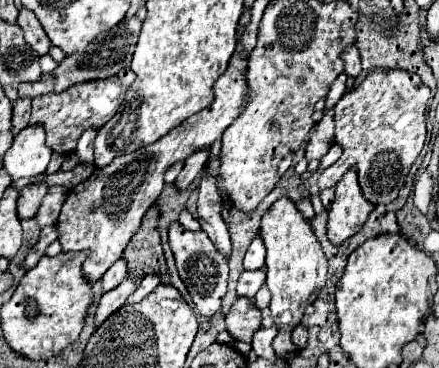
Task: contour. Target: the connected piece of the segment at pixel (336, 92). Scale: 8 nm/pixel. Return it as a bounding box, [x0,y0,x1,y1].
[327,71,347,109]

